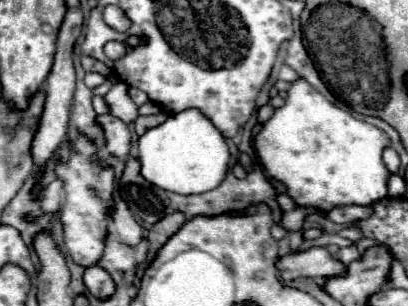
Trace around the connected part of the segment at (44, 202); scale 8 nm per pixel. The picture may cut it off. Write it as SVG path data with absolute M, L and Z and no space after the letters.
M55 180L45 188L45 192L39 200L39 208L43 214L53 214L53 212L57 212L59 202L61 202L61 182Z

